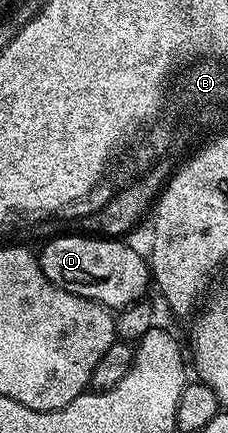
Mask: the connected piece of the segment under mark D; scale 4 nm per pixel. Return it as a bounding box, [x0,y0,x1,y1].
[38,235,150,311]

